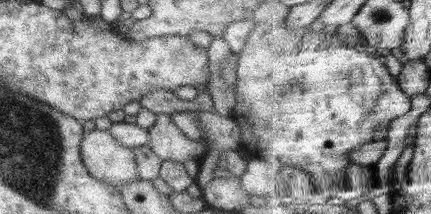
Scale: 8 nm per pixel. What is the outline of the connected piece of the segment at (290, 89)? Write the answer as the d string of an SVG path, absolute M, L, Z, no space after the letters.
M270 21L270 22L255 22L254 28L250 31L248 38L245 40L244 47L237 54L238 60L236 63L236 83L234 83L234 89L236 93L236 101L231 110L232 115L230 118L238 124L240 128L240 143L241 150L246 155L255 155L262 157L262 159L279 159L284 165L289 176L293 175L297 168L304 169L304 171L310 171L312 177L316 177L316 187L328 195L336 196L338 191L346 191L347 179L346 179L346 167L352 163L350 160L350 151L362 147L362 145L368 145L374 139L374 133L378 131L378 127L382 125L390 125L390 123L398 122L401 116L407 115L413 107L413 99L399 85L399 80L390 75L390 71L386 68L386 65L382 63L380 58L376 56L370 56L370 54L364 51L358 51L358 49L348 49L348 47L334 47L332 37L328 37L328 34L315 32L306 27L305 29L299 29L294 31L287 27L286 21Z

